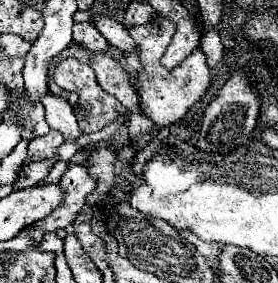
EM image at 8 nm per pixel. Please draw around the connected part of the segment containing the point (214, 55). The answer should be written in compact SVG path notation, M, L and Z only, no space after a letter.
M210 30L201 39L201 49L207 56L207 64L210 69L217 69L223 58L223 44L221 37L215 30Z

